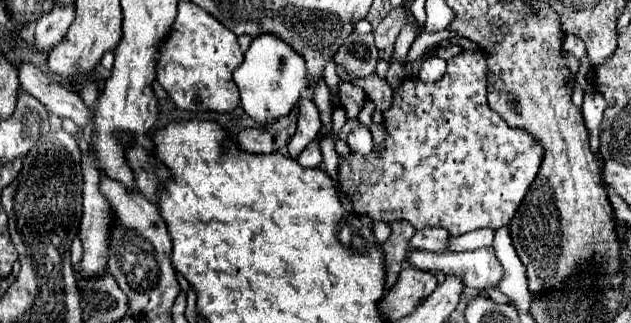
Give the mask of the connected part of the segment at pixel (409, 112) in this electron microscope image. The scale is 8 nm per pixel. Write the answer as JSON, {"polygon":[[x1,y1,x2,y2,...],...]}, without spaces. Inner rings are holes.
{"polygon":[[462,50,448,60,442,80,426,84,418,76,404,78,394,88,392,104,384,112,382,126,386,140,382,148,372,144,370,154,350,152,338,158,338,186,352,204,358,216,382,220,386,224,396,220,410,222,416,230,438,226,450,234,464,234,478,228,508,226,516,208,520,206,528,186,538,174,544,148,522,130,510,128,486,104,486,58,478,50]]}

